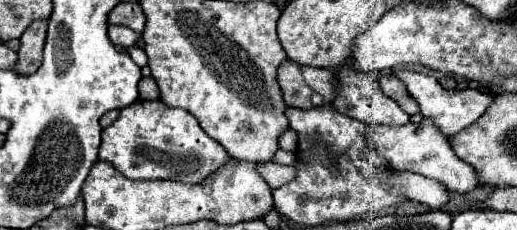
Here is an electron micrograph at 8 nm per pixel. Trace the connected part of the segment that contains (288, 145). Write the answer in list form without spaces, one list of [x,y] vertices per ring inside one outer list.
[[[287,129],[279,139],[279,147],[285,151],[295,151],[297,149],[297,133],[293,129]]]

